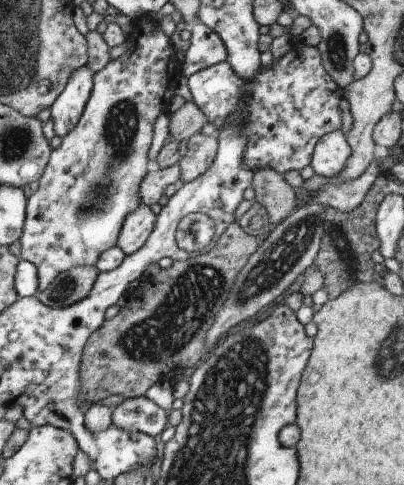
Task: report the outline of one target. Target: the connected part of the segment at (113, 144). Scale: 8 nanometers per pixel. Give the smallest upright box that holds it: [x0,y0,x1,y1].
[20,16,184,292]

